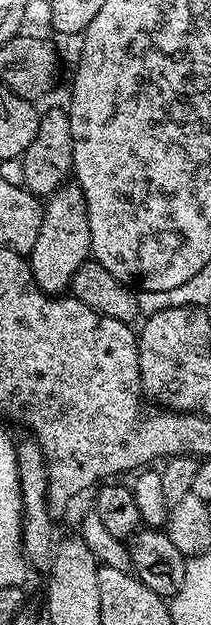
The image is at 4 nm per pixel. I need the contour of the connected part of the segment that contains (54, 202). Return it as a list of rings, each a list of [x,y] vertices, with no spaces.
[[[66,183],[47,198],[42,231],[28,257],[28,266],[32,268],[32,277],[36,280],[36,286],[49,295],[63,294],[72,284],[74,271],[78,271],[78,267],[82,267],[82,263],[89,260],[91,251],[86,195],[79,185]]]

